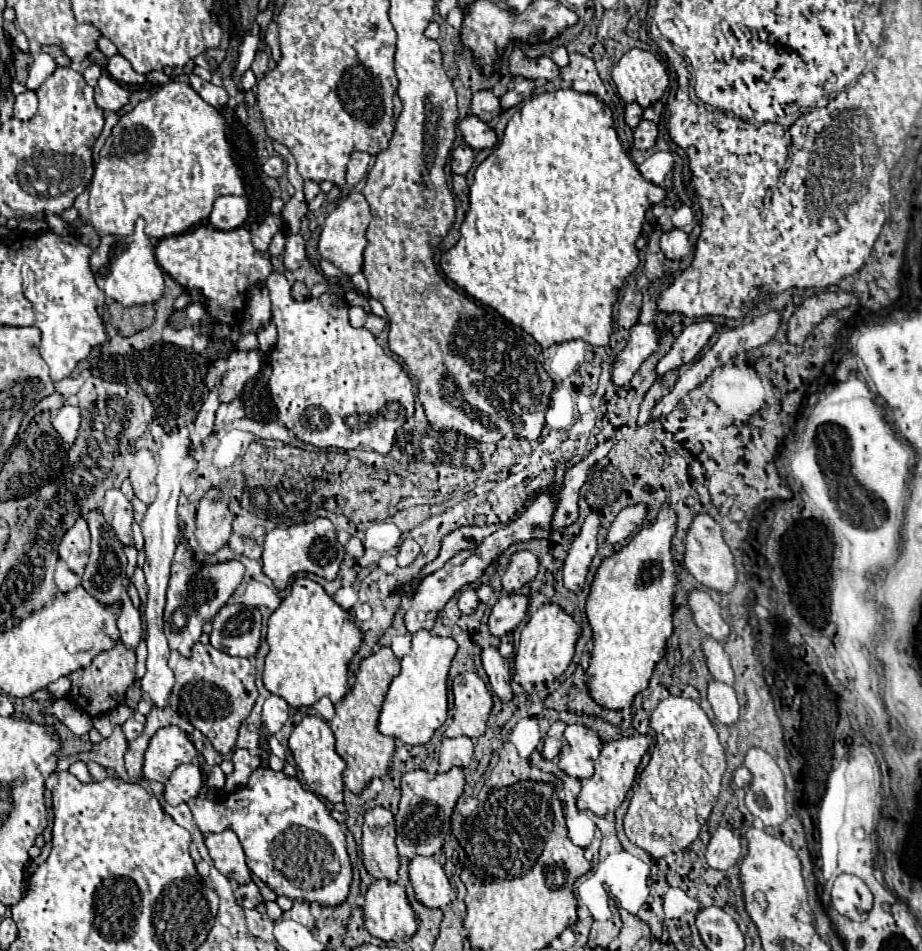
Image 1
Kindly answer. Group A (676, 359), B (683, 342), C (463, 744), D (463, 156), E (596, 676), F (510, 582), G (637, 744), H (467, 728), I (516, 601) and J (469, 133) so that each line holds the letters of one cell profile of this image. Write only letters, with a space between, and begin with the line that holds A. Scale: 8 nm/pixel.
A B
C
D
E
F
G
H
I
J

